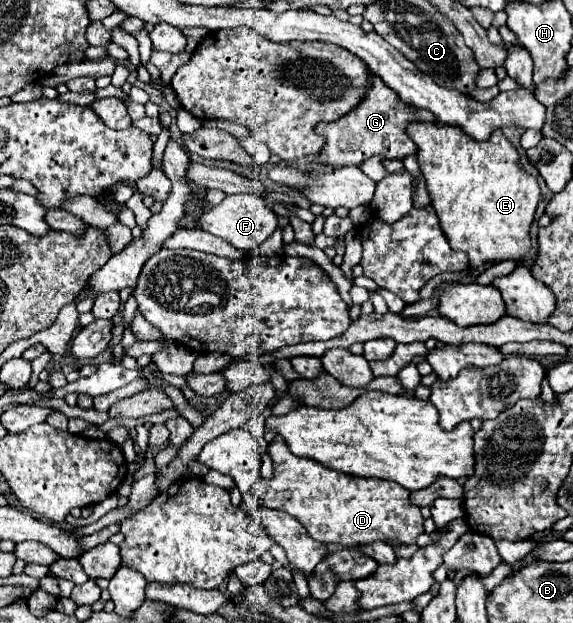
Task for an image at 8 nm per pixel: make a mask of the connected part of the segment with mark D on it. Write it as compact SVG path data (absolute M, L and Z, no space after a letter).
M280 437L268 445L268 455L274 461L274 477L260 477L256 481L256 497L264 507L284 511L298 519L312 539L344 547L362 547L374 541L398 541L400 545L412 545L416 543L416 537L424 533L420 507L410 501L410 491L404 491L398 483L348 477L312 459L296 457Z

